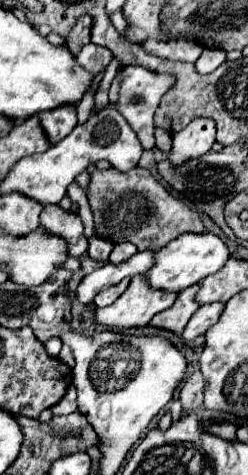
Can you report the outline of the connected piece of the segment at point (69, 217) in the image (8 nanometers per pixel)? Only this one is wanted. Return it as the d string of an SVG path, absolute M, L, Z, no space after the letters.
M51 204L45 206L41 212L41 226L49 234L57 234L59 238L65 238L65 242L69 242L69 256L79 258L87 252L87 238L83 234L83 224L77 214L65 212L63 208Z

